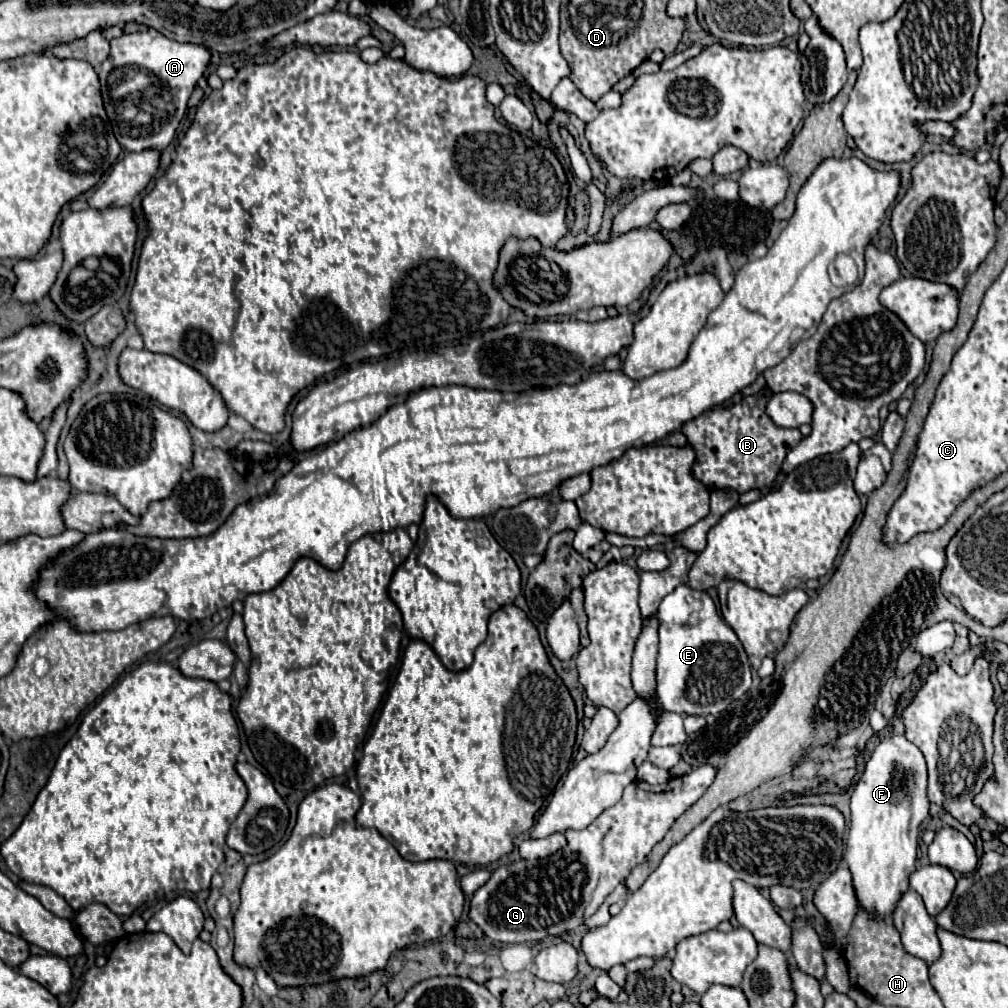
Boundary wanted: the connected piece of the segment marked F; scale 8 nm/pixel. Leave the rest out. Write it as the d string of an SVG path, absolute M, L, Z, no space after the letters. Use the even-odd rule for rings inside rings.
M905 734L883 738L873 750L851 796L845 864L853 874L861 910L871 908L877 916L891 916L891 908L895 908L899 896L909 888L909 874L915 872L919 824L927 814L927 766L921 750Z

